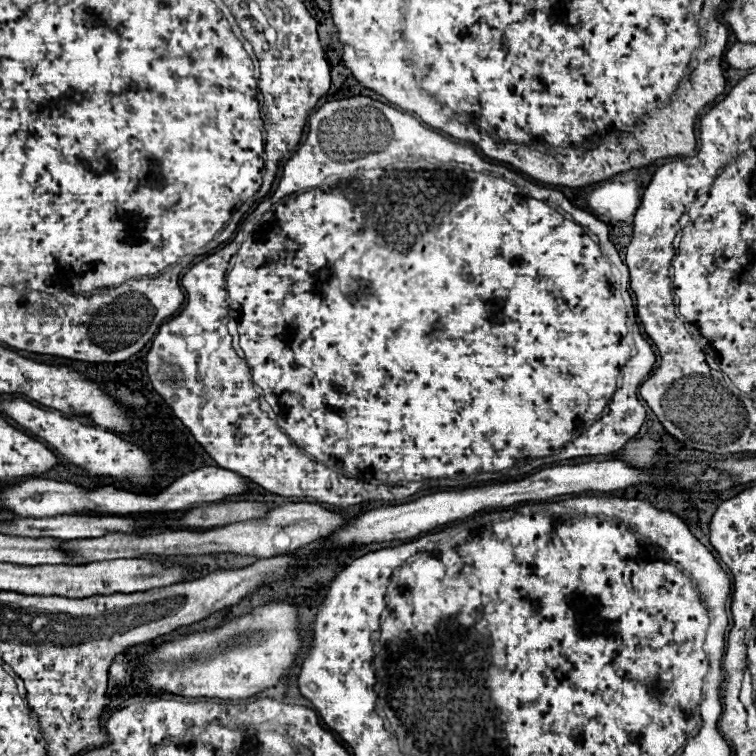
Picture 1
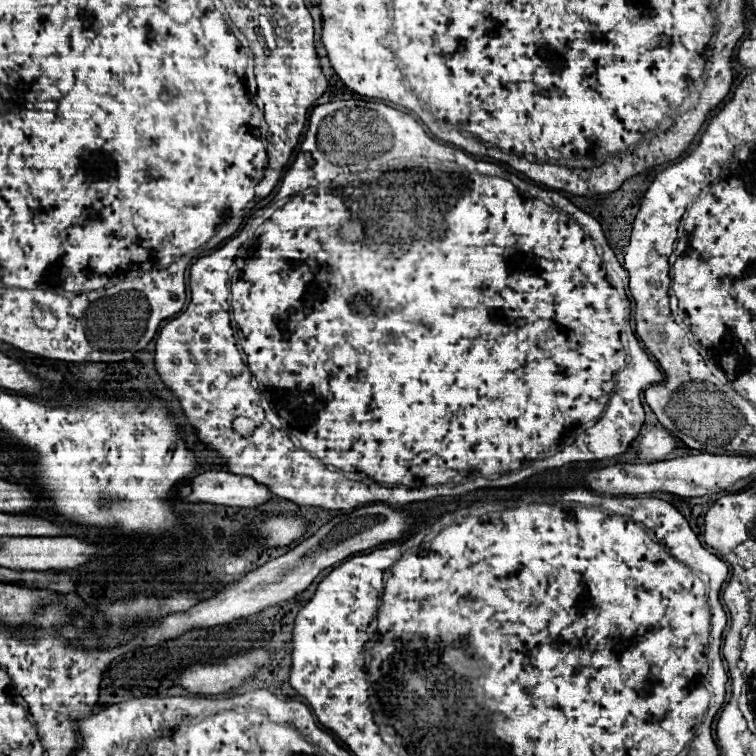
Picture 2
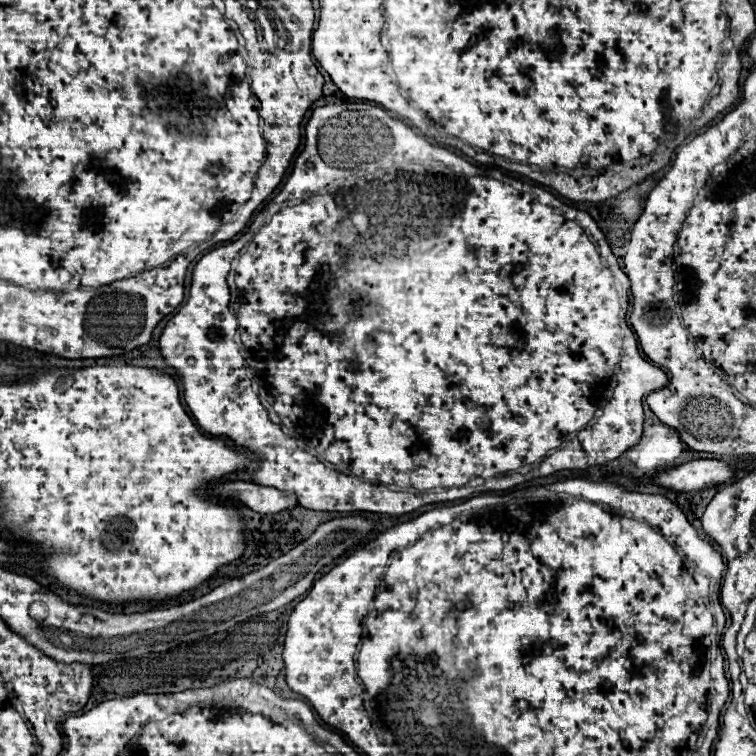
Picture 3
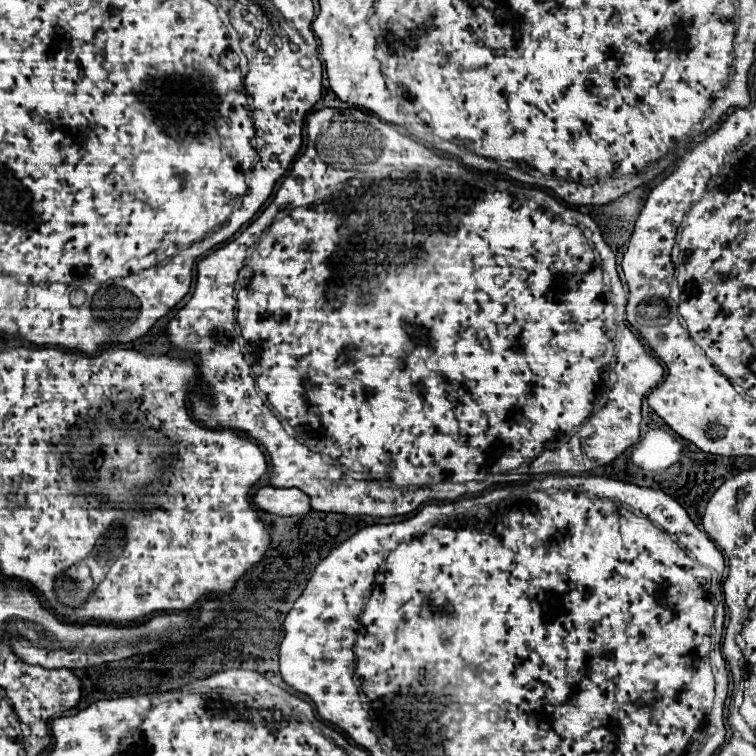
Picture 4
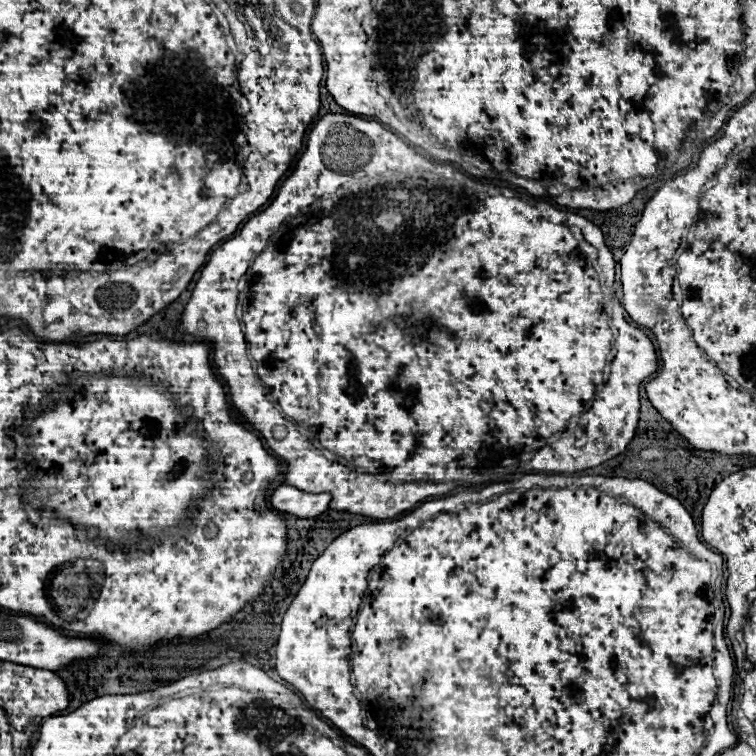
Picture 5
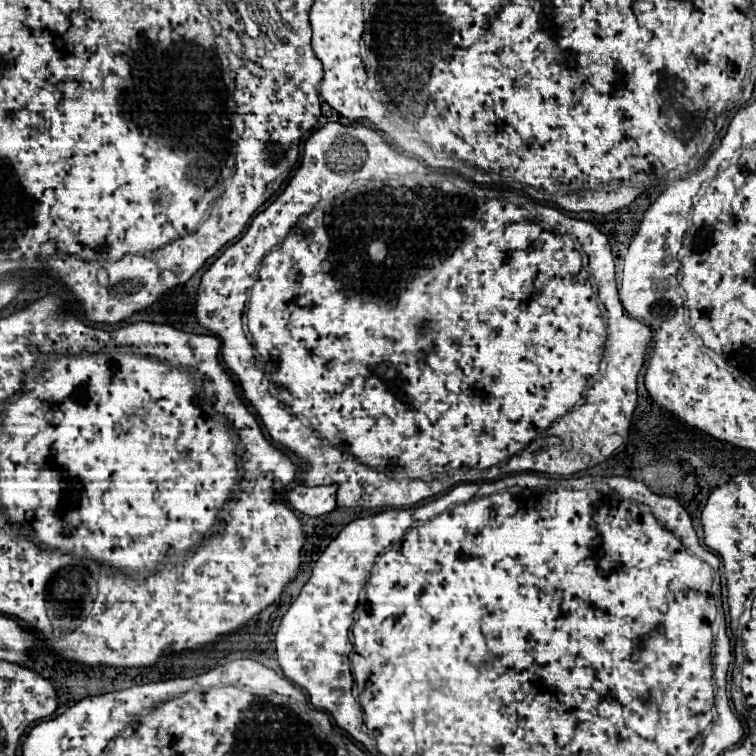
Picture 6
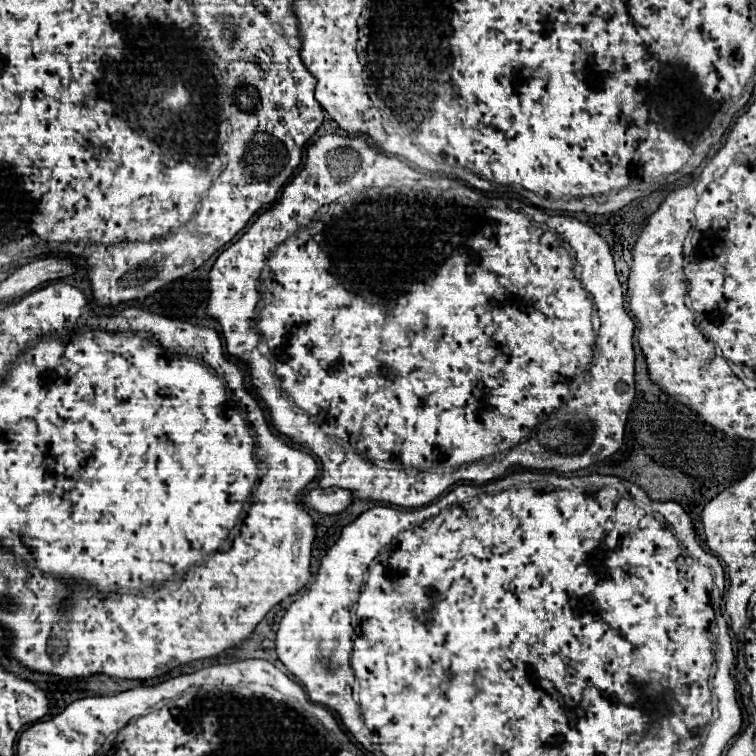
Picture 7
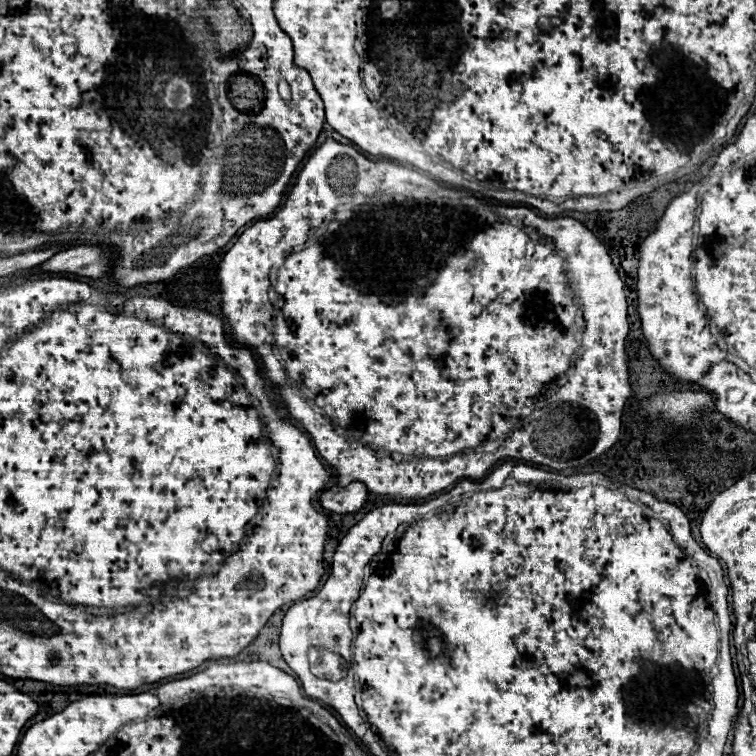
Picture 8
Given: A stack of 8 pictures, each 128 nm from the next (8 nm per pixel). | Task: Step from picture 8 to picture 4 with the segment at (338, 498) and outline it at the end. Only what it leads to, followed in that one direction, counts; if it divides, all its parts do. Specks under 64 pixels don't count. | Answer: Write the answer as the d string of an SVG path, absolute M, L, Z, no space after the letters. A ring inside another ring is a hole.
M266 486L252 496L254 506L276 516L298 516L310 512L310 498L298 488L274 488Z

